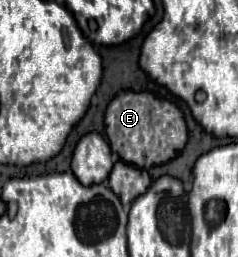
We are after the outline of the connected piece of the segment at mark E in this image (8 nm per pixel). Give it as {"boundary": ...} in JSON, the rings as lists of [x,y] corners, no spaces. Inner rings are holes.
{"boundary":[[[121,92],[117,94],[105,112],[105,132],[109,138],[111,150],[127,164],[149,170],[155,164],[165,164],[173,160],[187,142],[187,126],[181,110],[163,98],[157,98],[149,92]],[[155,118],[155,126],[151,120]]]}

